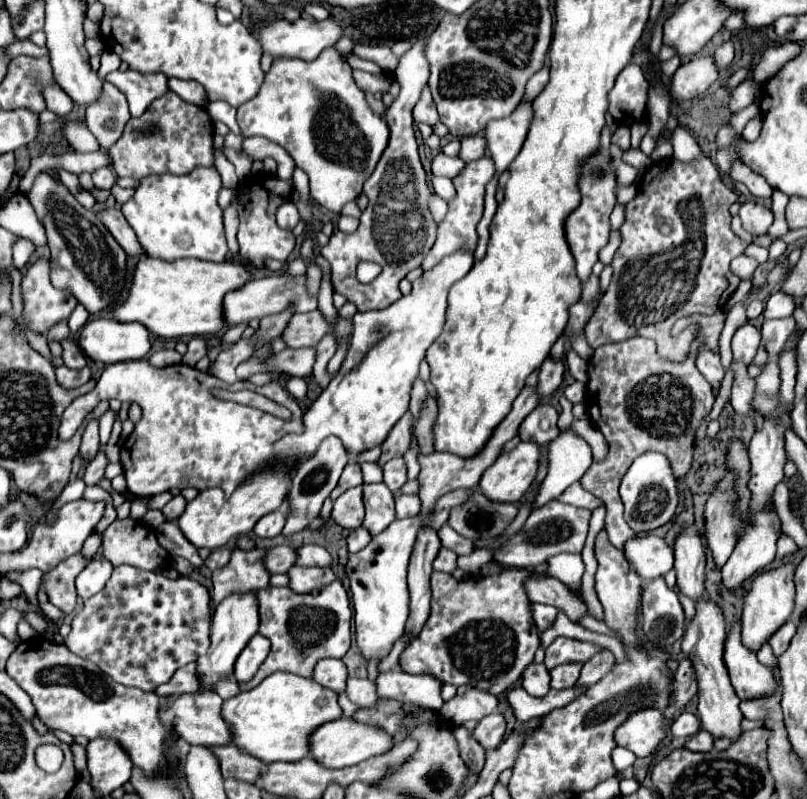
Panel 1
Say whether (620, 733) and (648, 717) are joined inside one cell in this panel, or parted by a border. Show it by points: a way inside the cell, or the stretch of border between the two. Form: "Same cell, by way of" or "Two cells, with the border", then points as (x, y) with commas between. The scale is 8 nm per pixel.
Same cell, by way of (650, 728)

